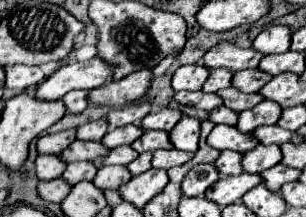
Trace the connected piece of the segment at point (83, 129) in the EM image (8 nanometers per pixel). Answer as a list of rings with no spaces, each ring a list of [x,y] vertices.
[[[95,119],[77,129],[77,139],[83,141],[101,141],[107,133],[107,119]]]

